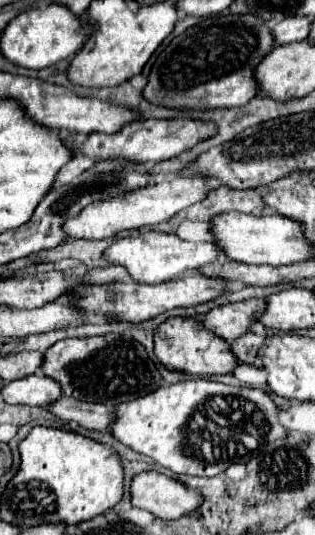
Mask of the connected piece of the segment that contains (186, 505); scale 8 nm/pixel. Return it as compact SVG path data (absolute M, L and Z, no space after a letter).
M144 471L132 479L132 505L150 511L160 519L178 519L196 511L202 493L186 487L182 481L158 471Z

